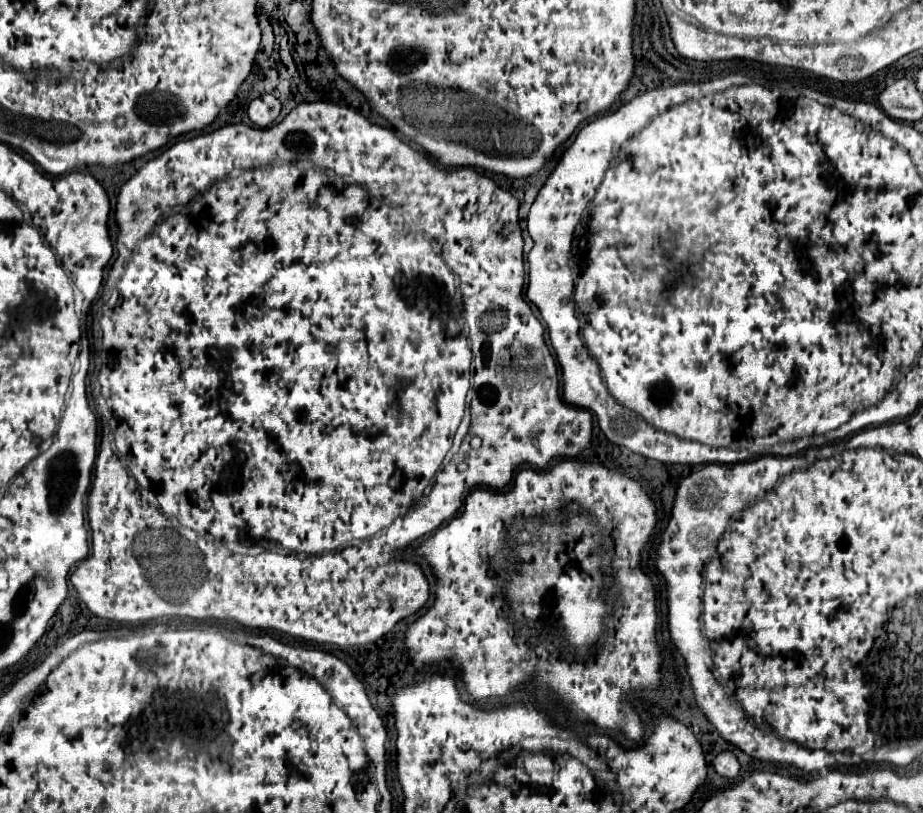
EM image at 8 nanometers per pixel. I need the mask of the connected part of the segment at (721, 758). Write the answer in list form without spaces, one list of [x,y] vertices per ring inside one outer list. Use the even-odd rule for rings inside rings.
[[[721,751],[714,759],[713,766],[723,777],[735,777],[739,773],[739,761],[731,751]]]

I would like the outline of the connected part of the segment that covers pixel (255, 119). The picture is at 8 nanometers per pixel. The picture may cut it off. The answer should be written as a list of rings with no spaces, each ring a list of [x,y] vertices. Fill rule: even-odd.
[[[265,93],[257,99],[253,99],[247,107],[247,115],[251,119],[251,123],[259,129],[265,129],[269,127],[277,117],[279,117],[279,111],[281,111],[281,103],[275,95],[271,93]]]

